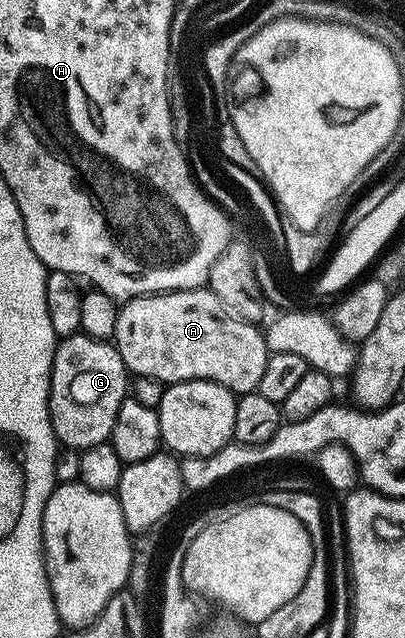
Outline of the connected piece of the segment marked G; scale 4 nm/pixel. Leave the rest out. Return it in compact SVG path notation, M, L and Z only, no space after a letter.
M84 333L58 340L51 363L49 413L55 438L66 447L92 447L110 440L117 421L117 409L128 398L129 372L110 342Z

